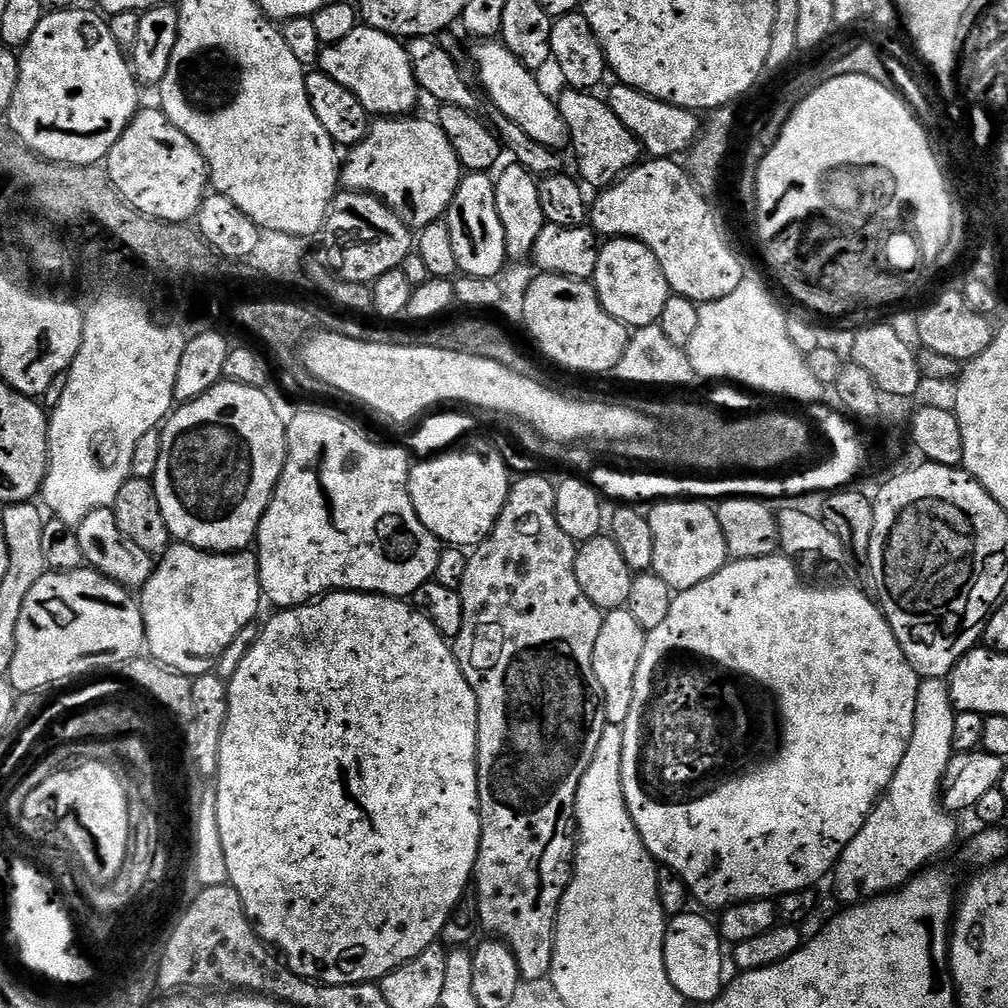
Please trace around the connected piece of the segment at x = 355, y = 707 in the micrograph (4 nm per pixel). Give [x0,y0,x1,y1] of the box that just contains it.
[214,592,480,984]

